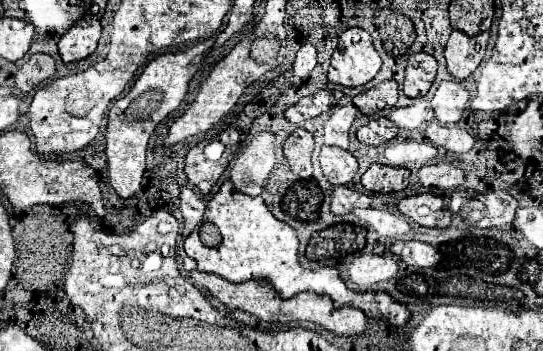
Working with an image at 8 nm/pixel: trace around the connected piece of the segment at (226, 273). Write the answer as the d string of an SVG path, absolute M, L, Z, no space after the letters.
M224 180L220 190L210 198L204 212L204 220L210 220L218 226L222 242L216 248L208 248L202 244L198 230L194 230L184 240L184 250L196 262L196 268L200 272L216 274L230 282L246 282L246 280L272 282L282 298L290 298L306 290L328 294L336 306L358 306L366 316L374 320L380 320L380 318L388 320L392 326L402 326L410 318L410 312L404 304L396 304L396 300L392 300L382 292L358 294L348 290L336 268L322 268L322 270L302 268L298 262L298 252L294 250L294 244L284 240L284 238L294 238L292 236L294 230L286 222L276 220L260 196L248 196L238 192L232 186L232 180Z

